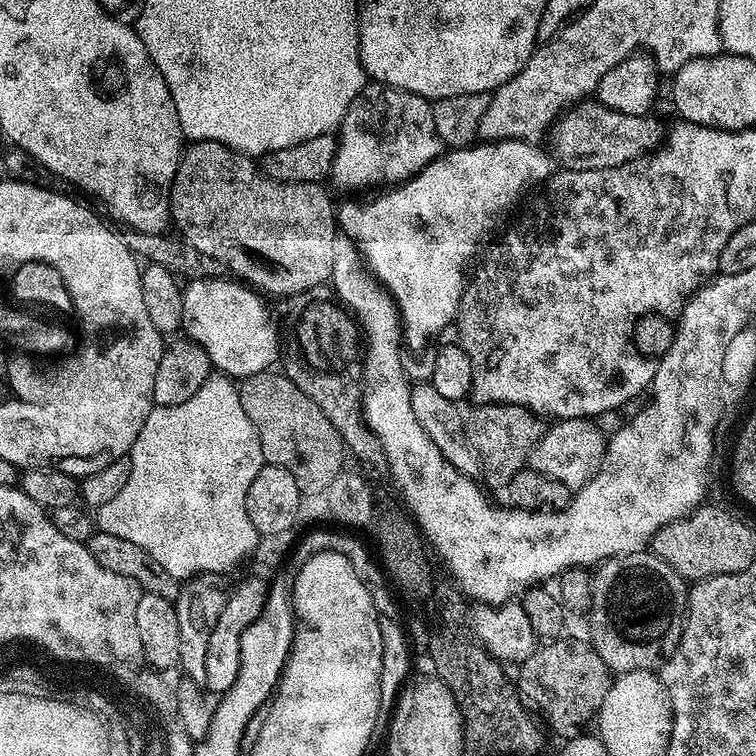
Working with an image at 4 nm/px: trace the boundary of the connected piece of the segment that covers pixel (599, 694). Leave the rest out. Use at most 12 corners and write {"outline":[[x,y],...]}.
{"outline":[[557,638],[519,665],[518,691],[571,738],[606,698],[610,669]]}

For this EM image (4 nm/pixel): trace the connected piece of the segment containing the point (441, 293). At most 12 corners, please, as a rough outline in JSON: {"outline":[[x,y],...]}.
{"outline":[[524,140],[445,151],[339,231],[407,347],[455,321],[464,267],[553,175]]}

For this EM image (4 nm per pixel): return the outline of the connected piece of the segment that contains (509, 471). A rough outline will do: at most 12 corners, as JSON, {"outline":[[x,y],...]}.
{"outline":[[476,404],[464,421],[483,483],[526,467],[545,421],[517,404]]}

